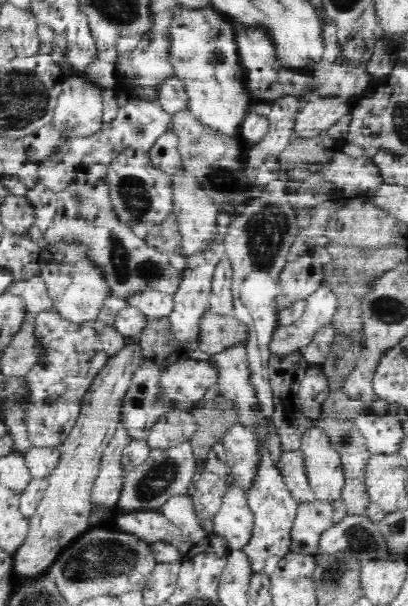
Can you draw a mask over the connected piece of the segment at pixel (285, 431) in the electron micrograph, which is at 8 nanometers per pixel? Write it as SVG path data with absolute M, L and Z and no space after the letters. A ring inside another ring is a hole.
M303 350L291 352L291 354L271 354L268 372L271 378L271 388L273 389L273 422L275 433L279 435L282 451L300 450L303 434L311 426L310 422L304 420L301 414L298 395L307 370L308 365L304 360Z

